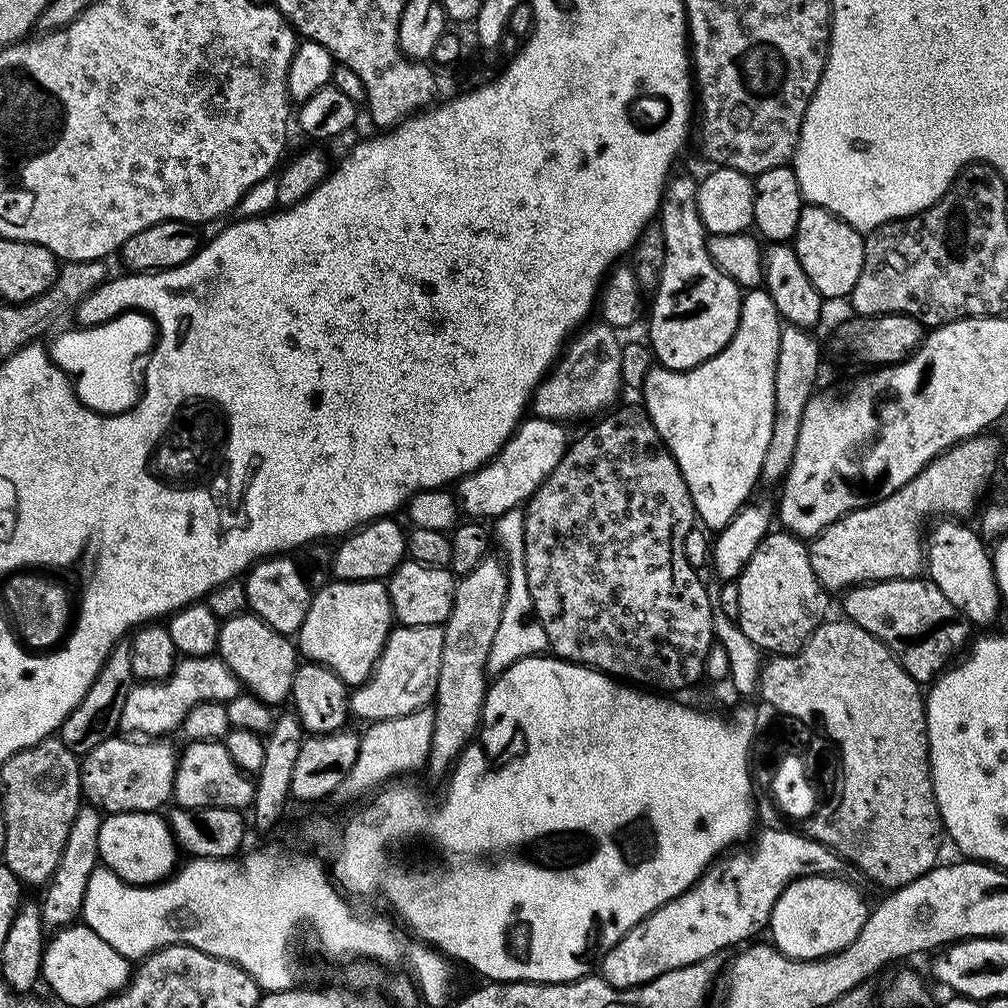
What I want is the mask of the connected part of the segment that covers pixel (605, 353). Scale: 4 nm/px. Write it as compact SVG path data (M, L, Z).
M591 324L571 337L552 371L532 393L530 412L535 419L569 422L584 420L587 416L596 418L617 403L620 379L624 376L624 356L620 353L620 340L616 337L619 335L617 329L609 324Z

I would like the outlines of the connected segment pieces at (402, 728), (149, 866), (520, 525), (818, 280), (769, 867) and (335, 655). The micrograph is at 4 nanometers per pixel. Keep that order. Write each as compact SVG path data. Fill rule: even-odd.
M431 707L419 708L408 716L396 720L377 720L363 729L360 738L360 753L350 773L351 783L376 784L388 782L391 776L400 776L403 772L414 772L424 768L428 751L432 749L432 723L436 717Z
M113 812L105 815L98 830L98 850L103 867L117 872L129 884L151 886L175 873L178 849L167 819L156 812Z
M511 508L495 517L494 544L504 551L508 574L508 593L502 606L501 621L498 622L498 634L494 634L494 646L490 646L487 671L492 674L505 672L510 665L527 656L541 655L548 648L546 630L542 630L540 621L532 611L530 586L524 569L524 508Z
M808 204L802 210L802 218L798 218L798 230L794 237L794 249L806 277L810 278L825 301L851 297L858 282L858 274L862 274L864 241L861 229L838 218L830 209Z
M768 826L764 833L760 836L760 841L753 846L752 852L736 852L733 856L725 855L723 858L717 859L715 863L711 865L705 871L704 875L701 876L687 892L681 894L681 896L675 896L674 899L670 901L669 904L664 904L662 907L657 908L655 912L651 912L644 920L639 920L638 923L633 926L624 936L620 937L619 940L615 941L607 949L608 952L604 956L604 969L602 969L602 975L604 981L607 984L613 984L615 988L621 990L626 988L638 988L642 984L650 983L654 978L661 976L663 972L669 972L675 968L684 968L688 964L699 964L701 962L707 961L708 956L715 954L719 948L728 948L731 944L736 944L739 940L744 940L748 935L751 934L755 928L764 928L768 923L768 917L772 914L772 907L777 898L782 894L782 890L788 885L793 884L795 880L801 879L805 876L819 876L821 874L828 874L833 871L832 867L838 863L837 857L833 855L831 851L819 839L816 840L807 840L804 836L799 836L796 832L783 832L783 827L780 826Z
M333 579L320 593L311 597L308 613L298 633L298 648L309 661L323 665L348 686L359 686L372 674L380 651L388 641L388 634L394 627L394 617L388 589L378 580Z

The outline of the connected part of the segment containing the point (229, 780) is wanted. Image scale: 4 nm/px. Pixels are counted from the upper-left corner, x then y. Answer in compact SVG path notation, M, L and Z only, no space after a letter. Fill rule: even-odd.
M194 740L185 745L176 761L176 777L172 782L172 794L179 807L244 810L253 803L253 781L234 763L224 742Z

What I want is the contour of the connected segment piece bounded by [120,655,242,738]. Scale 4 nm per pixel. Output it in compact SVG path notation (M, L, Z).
M215 655L184 658L177 663L167 680L140 682L129 687L120 715L120 728L125 733L139 734L144 738L164 738L167 732L175 728L177 731L183 725L188 711L201 701L229 702L241 692L240 681L232 675L227 664Z

